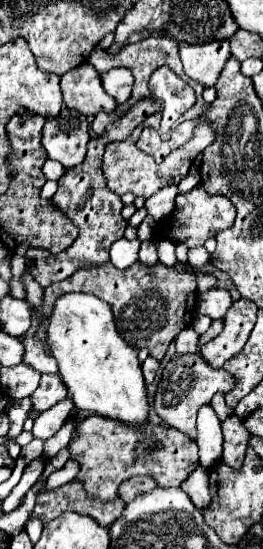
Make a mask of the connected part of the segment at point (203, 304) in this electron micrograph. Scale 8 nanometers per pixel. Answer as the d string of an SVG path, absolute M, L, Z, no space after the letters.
M211 289L211 291L205 291L203 295L199 293L197 297L197 313L209 315L215 319L223 319L231 305L233 305L233 299L227 289Z

